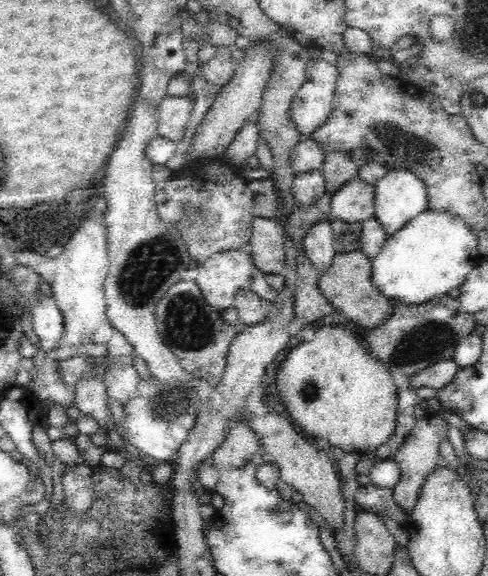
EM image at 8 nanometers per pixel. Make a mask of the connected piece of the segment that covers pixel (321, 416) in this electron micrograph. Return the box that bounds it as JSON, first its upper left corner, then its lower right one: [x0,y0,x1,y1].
[276,327,398,454]

